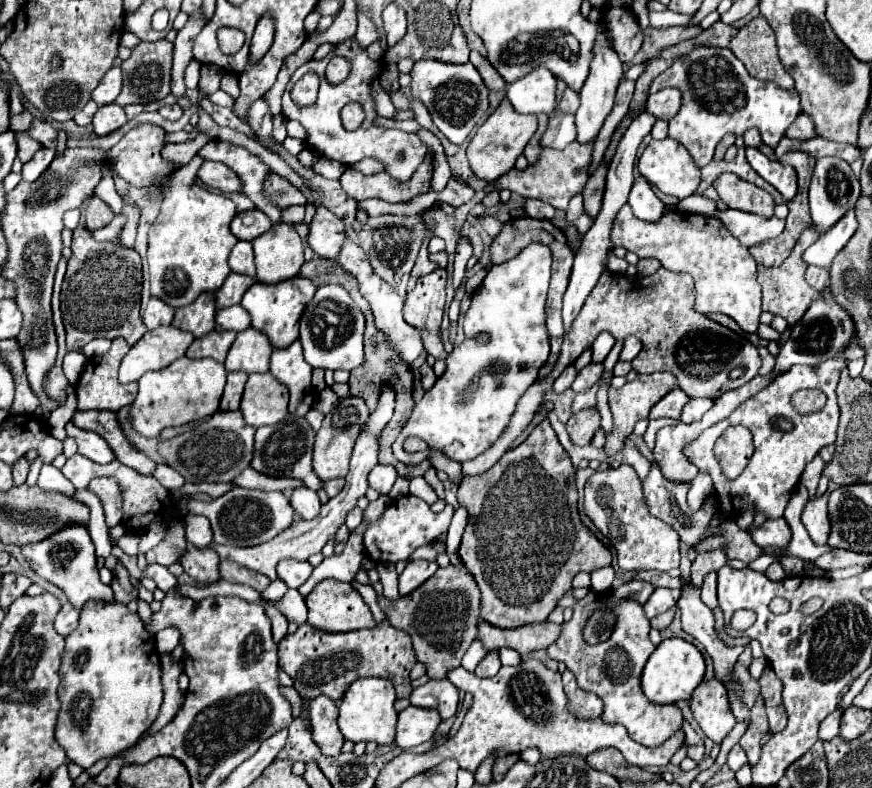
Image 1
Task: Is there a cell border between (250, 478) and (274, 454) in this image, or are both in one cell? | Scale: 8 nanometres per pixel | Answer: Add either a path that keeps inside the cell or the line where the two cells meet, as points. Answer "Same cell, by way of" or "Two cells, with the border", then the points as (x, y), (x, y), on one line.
Two cells, with the border (250, 466), (259, 473), (264, 473), (271, 477), (300, 479), (304, 486)

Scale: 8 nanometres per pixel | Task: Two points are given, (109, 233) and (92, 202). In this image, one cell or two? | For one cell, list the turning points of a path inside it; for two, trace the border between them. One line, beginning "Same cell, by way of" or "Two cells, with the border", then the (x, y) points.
Two cells, with the border (90, 230), (106, 227), (117, 215)

